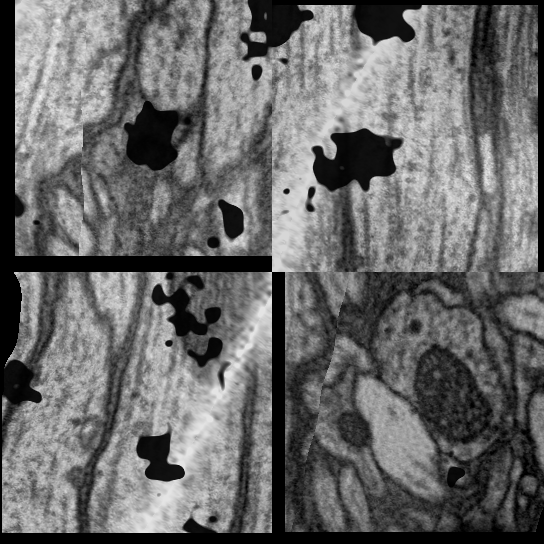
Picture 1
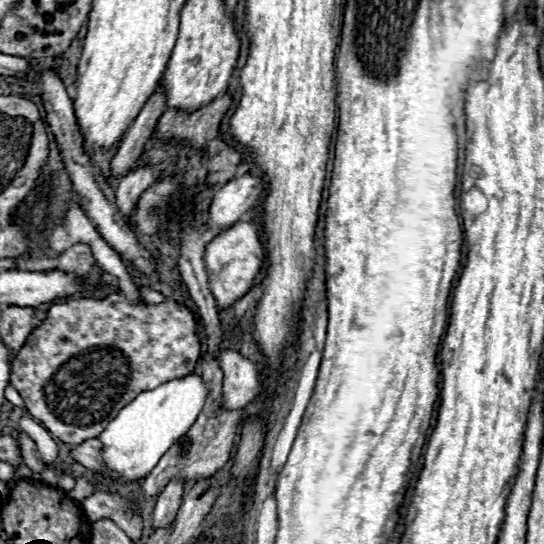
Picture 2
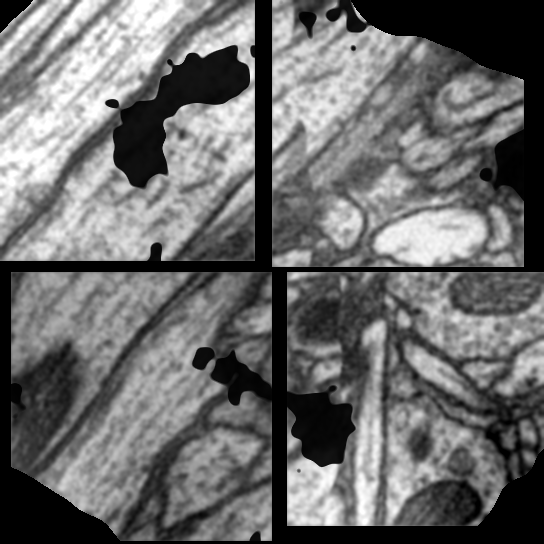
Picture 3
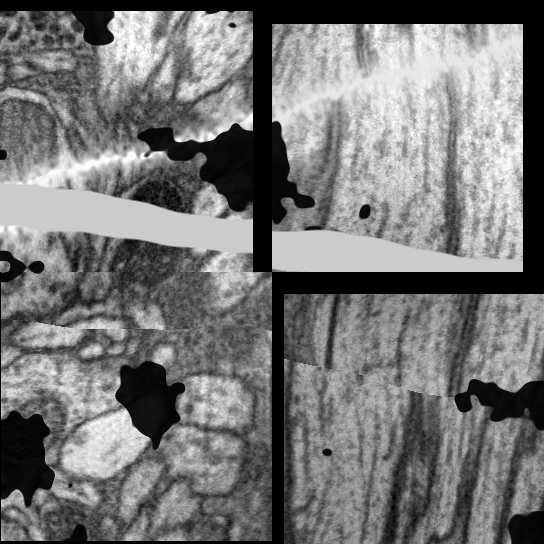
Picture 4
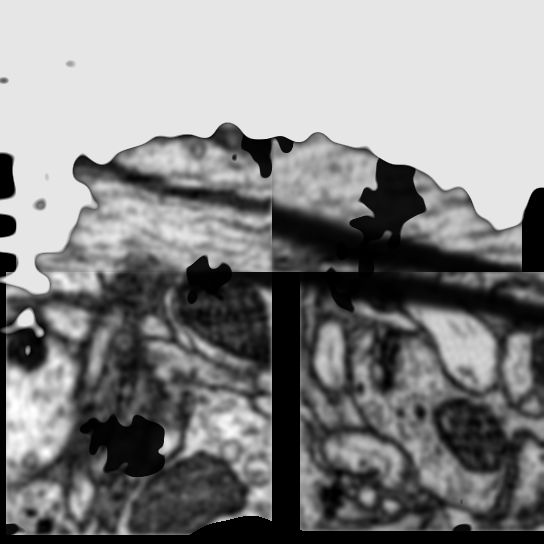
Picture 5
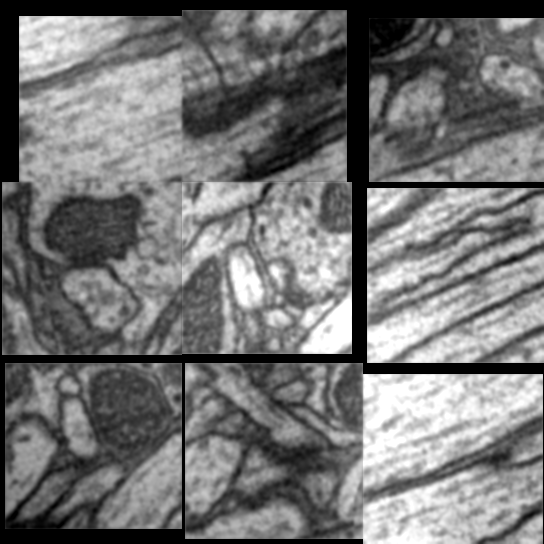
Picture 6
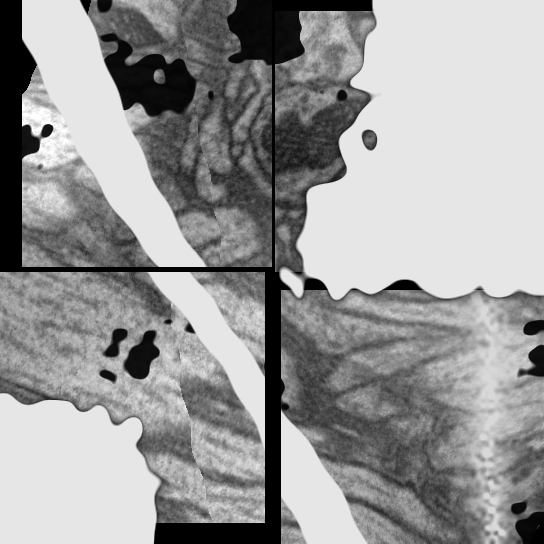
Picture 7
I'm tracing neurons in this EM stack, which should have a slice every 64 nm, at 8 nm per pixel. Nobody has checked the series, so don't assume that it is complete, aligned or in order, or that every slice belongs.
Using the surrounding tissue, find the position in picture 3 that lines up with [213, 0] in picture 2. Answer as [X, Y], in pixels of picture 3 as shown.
[181, 503]

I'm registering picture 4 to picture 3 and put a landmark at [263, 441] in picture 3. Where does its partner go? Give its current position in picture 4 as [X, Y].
[172, 111]

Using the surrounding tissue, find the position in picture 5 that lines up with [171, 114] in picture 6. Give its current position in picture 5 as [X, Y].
[330, 173]

